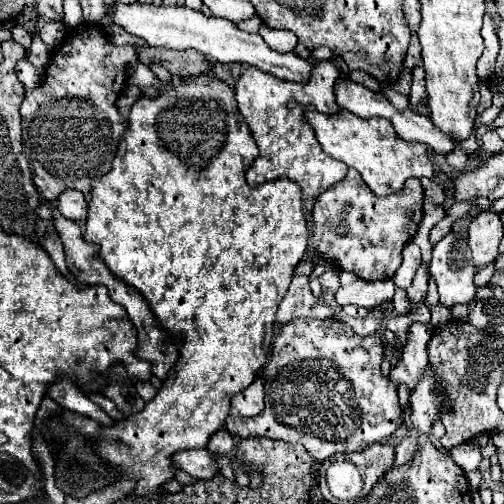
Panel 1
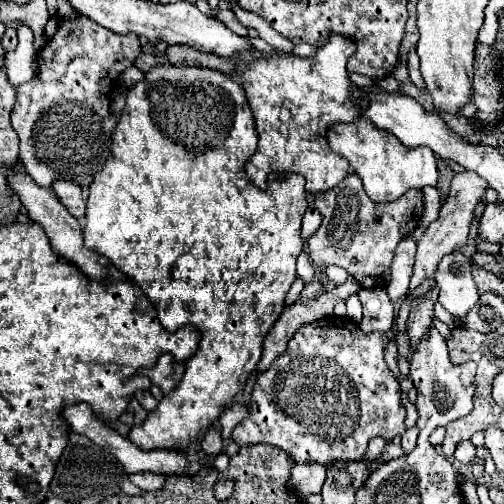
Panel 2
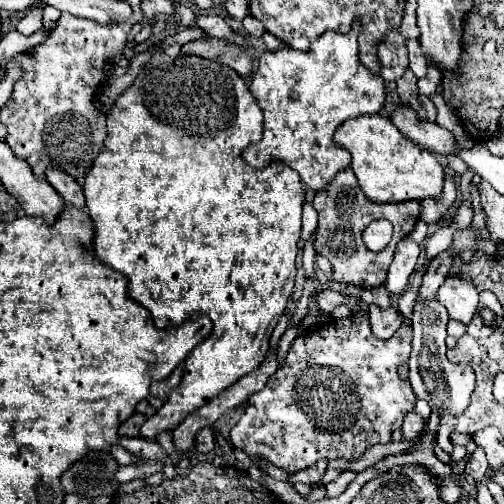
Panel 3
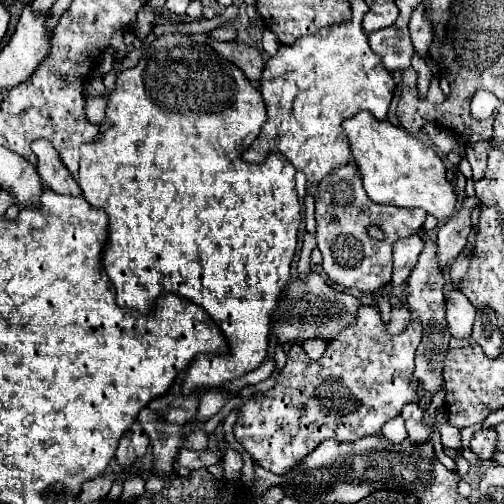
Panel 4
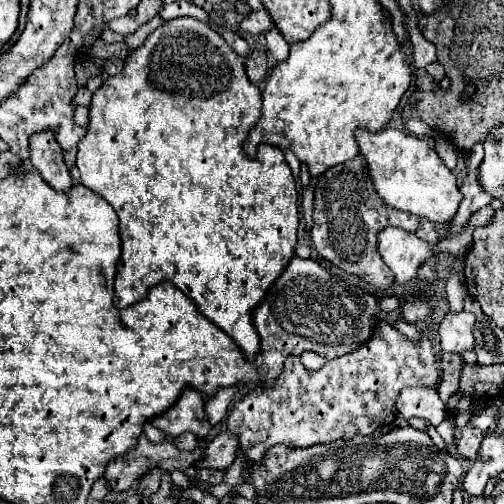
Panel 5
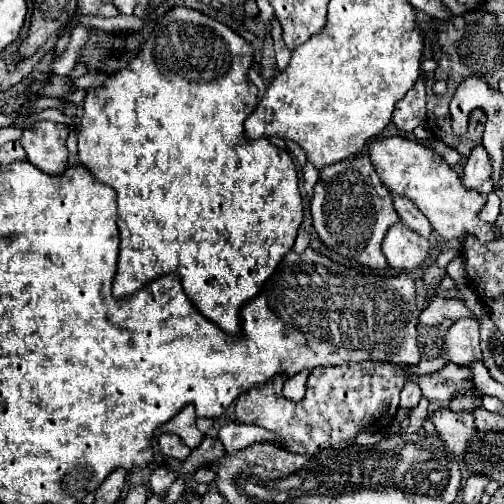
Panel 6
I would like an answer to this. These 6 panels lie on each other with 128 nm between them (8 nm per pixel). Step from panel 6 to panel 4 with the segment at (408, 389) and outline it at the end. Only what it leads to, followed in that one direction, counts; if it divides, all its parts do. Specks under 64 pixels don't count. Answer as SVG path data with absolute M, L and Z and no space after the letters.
M418 400L416 402L410 402L410 404L404 404L404 408L402 408L402 418L404 420L408 420L408 418L414 418L414 420L420 420L422 418L422 414L424 414L424 410L420 408L420 404L418 404Z

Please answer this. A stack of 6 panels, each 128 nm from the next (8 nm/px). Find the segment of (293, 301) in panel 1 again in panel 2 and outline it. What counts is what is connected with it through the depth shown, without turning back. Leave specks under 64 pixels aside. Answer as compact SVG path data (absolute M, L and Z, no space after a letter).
M349 277L344 284L338 286L331 292L325 291L317 279L306 283L298 299L295 301L294 306L292 306L292 308L284 308L284 312L280 314L280 318L278 318L276 324L272 326L272 332L266 336L266 340L264 340L264 352L262 352L262 358L260 358L260 362L258 362L254 374L266 372L266 370L270 368L270 364L272 364L278 356L282 356L282 354L286 352L286 344L288 344L290 336L296 332L296 328L300 328L302 324L308 324L308 322L312 322L312 320L320 320L320 318L324 318L324 316L332 316L336 303L341 300L346 301L351 295L358 293L360 289L360 284L352 277Z

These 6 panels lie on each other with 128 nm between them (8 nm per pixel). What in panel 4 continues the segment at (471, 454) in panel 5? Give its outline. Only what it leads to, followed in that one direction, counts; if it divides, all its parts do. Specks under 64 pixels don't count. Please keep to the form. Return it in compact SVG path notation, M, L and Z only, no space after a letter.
M480 430L478 434L474 434L474 438L470 440L470 450L482 458L482 460L490 460L494 456L494 444L496 444L496 432L490 430Z

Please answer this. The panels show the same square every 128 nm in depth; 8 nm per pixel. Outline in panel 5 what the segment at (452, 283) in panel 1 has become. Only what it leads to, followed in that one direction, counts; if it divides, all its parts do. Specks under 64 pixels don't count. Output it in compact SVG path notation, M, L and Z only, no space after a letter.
M460 312L456 316L448 314L440 324L442 352L460 354L466 350L474 350L474 338L472 338L474 322L476 322L476 318L468 312Z

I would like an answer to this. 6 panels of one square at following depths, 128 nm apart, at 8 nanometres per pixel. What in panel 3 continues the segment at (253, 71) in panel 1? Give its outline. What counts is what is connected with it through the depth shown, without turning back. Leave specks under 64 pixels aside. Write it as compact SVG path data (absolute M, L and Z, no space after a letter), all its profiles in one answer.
M350 30L348 34L324 32L308 50L292 50L288 46L280 46L278 50L264 52L260 56L258 68L250 82L250 92L256 96L264 112L264 138L256 144L256 148L246 148L242 152L242 158L252 168L266 168L272 160L280 160L294 168L308 188L322 190L332 180L332 176L350 166L350 154L334 142L336 128L348 118L380 112L386 100L382 76L368 70L358 58L356 38L358 30Z

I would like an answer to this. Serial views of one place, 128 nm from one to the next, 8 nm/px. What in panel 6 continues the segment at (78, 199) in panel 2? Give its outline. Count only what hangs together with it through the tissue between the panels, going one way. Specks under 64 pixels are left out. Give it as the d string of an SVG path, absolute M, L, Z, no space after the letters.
M34 122L24 128L20 144L26 150L28 160L46 174L62 174L68 164L66 138L70 126L54 122Z

